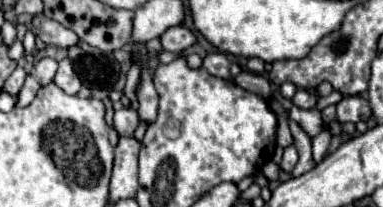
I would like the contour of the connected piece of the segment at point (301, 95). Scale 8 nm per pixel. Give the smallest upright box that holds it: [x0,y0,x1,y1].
[291,89,317,109]

